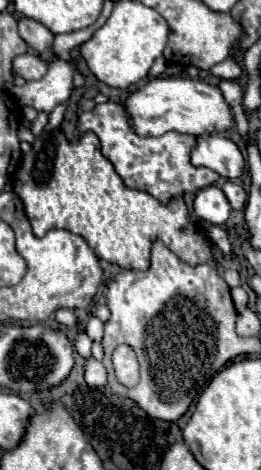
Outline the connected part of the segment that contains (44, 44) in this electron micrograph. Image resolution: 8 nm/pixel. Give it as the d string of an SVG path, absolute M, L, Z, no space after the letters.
M28 17L18 19L18 29L20 29L20 37L30 45L30 49L34 49L46 61L50 61L54 33L40 21L28 19Z

